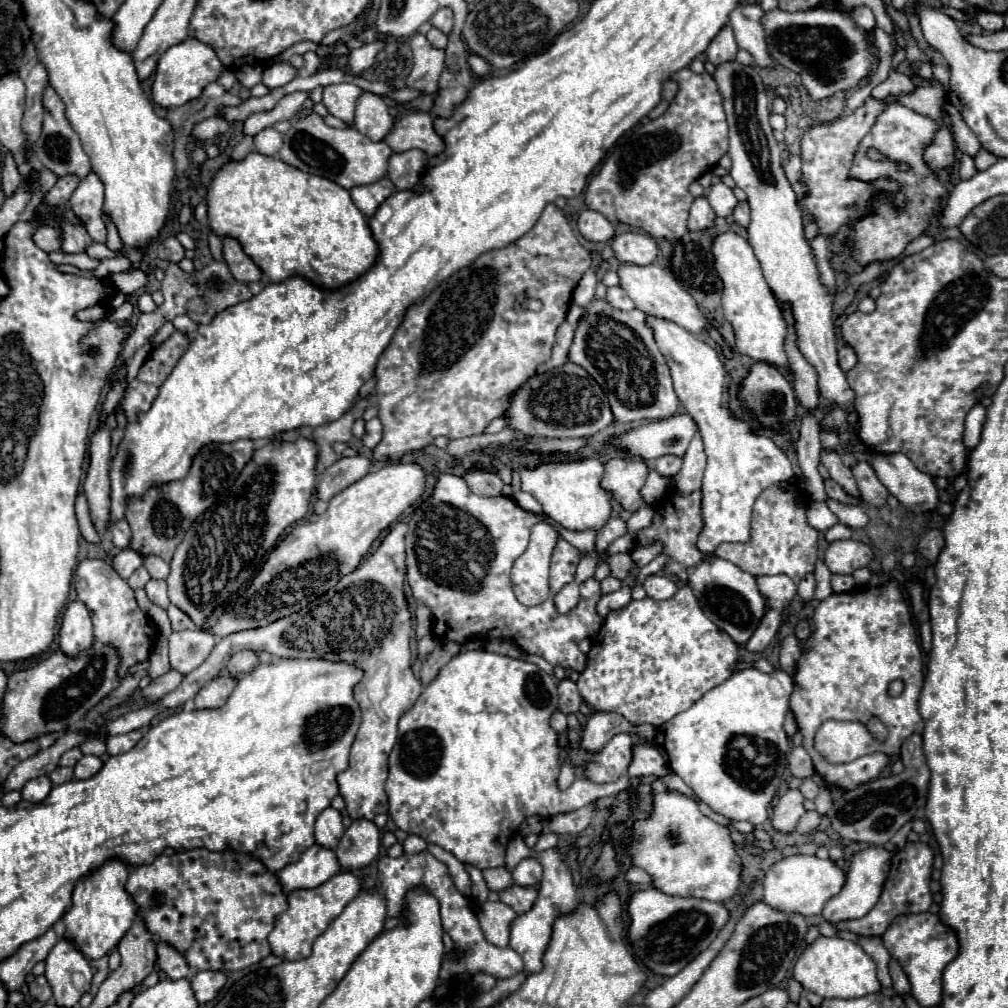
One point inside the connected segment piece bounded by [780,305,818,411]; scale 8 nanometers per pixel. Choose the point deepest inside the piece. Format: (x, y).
(805, 379)

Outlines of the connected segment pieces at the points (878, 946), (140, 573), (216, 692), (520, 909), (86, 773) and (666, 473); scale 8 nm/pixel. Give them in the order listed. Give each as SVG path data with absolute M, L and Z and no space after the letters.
M860 937L860 947L874 959L874 963L878 965L878 981L882 983L882 987L890 987L892 979L888 975L888 961L890 955L882 943L880 937Z
M140 567L140 569L136 569L136 571L132 573L132 577L128 579L128 585L130 585L132 589L140 589L140 587L144 587L148 581L150 581L148 571L146 571L144 567Z
M222 675L222 677L212 679L210 683L206 683L198 691L198 695L194 699L196 709L218 709L218 707L222 707L226 703L228 695L234 691L234 687L236 687L236 681L230 675Z
M514 885L500 893L500 901L510 905L518 915L530 911L536 897L538 897L538 891L534 891L532 887L520 887L520 885Z
M84 755L76 767L74 767L74 775L76 779L90 779L92 775L96 775L102 767L102 759L96 755Z
M664 455L660 459L656 459L654 469L662 475L662 477L676 477L678 471L682 469L682 459L674 457L674 455Z

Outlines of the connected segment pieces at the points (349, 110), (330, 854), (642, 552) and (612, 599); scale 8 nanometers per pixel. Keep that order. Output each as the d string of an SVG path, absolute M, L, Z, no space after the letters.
M338 83L338 85L324 87L324 99L322 101L324 101L330 115L338 117L346 125L352 125L356 103L358 103L358 97L362 93L364 93L364 89L360 89L354 83Z
M312 845L300 855L296 863L288 863L288 867L280 869L276 877L280 879L280 885L288 895L300 887L318 887L320 883L326 883L332 875L336 875L336 871L340 871L336 853L320 845Z
M654 543L654 545L646 545L646 547L636 547L632 551L632 559L638 567L644 567L660 553L662 553L662 543Z
M622 587L622 589L614 591L614 593L602 595L602 599L598 603L598 615L606 617L610 611L626 607L630 601L632 601L632 589L630 587Z

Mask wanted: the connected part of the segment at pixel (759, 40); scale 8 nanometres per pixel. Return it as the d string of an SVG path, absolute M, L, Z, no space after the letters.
M742 3L730 13L730 27L734 27L734 37L740 49L746 49L756 65L774 69L778 63L772 59L766 45L766 31L762 25L764 11L756 3Z

